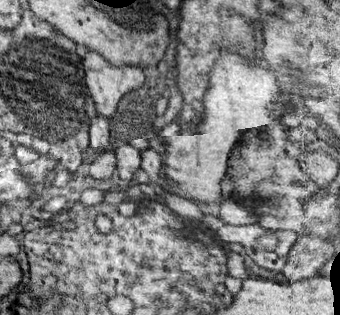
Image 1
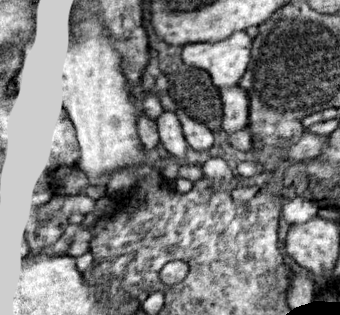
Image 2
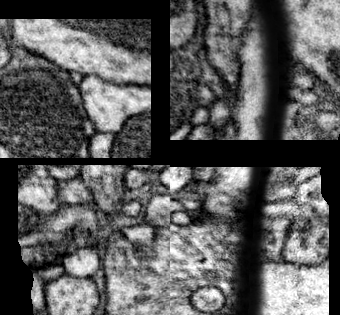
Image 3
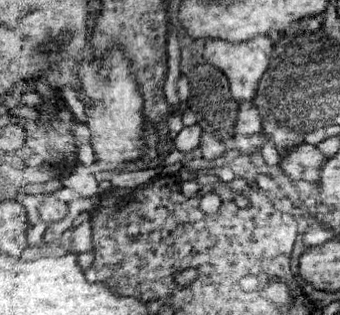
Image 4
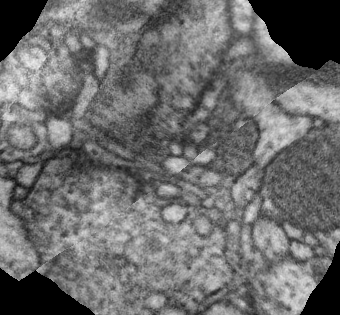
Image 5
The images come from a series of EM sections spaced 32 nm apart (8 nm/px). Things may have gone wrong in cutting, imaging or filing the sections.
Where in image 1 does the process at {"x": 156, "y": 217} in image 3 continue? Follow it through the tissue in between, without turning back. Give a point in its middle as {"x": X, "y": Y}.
{"x": 92, "y": 197}

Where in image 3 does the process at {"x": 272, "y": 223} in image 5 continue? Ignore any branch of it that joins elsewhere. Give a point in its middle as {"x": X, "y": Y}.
{"x": 73, "y": 192}

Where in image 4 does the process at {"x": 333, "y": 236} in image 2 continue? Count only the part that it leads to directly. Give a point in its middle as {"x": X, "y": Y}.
{"x": 330, "y": 268}

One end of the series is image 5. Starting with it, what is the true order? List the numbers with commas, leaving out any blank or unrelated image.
5, 4, 1, 2, 3

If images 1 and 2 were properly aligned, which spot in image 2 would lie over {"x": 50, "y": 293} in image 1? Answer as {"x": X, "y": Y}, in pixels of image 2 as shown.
{"x": 255, "y": 263}

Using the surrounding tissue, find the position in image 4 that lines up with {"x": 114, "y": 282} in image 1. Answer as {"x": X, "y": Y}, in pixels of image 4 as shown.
{"x": 192, "y": 254}

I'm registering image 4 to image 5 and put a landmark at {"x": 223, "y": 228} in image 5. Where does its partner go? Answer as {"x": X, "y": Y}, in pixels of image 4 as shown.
{"x": 257, "y": 186}

